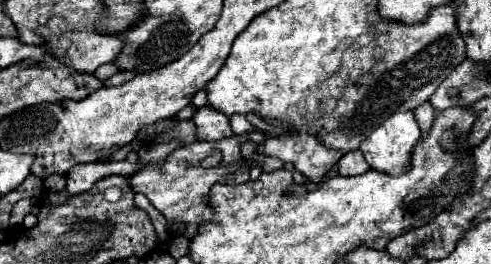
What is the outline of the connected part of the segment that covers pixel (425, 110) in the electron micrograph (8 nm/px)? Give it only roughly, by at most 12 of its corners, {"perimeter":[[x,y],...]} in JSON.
{"perimeter":[[429,102],[415,108],[421,136],[431,132],[435,108]]}

